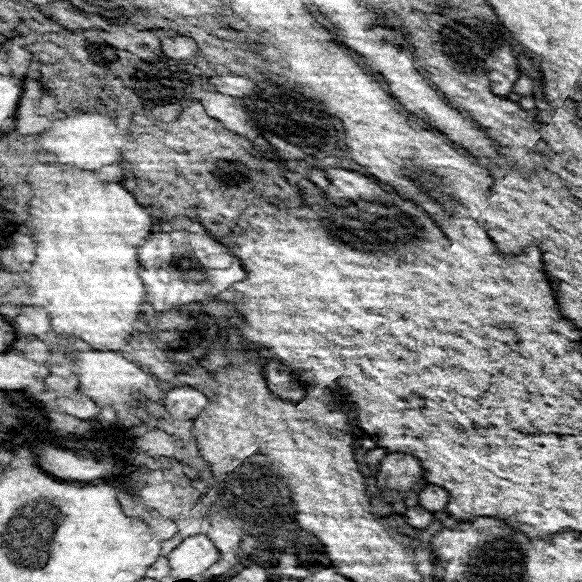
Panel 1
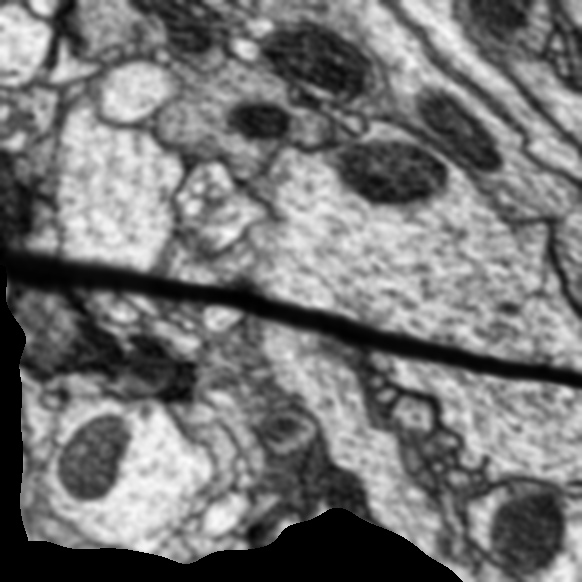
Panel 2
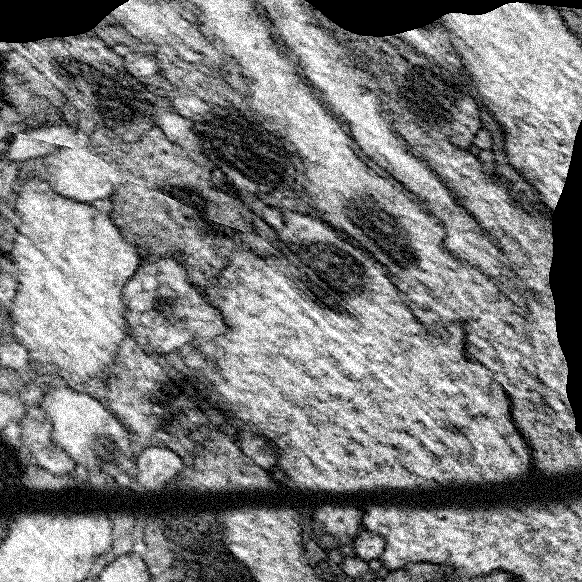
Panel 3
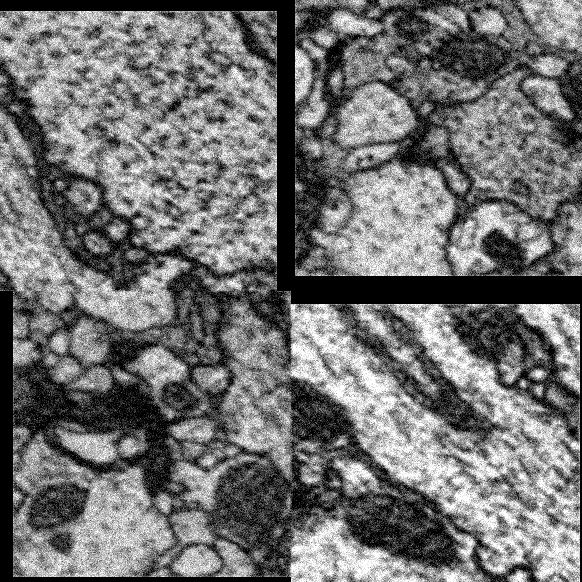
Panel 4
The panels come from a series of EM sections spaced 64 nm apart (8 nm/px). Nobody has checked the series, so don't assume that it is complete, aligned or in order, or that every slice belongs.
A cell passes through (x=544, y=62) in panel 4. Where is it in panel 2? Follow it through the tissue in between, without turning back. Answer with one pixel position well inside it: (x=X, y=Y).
(x=258, y=28)

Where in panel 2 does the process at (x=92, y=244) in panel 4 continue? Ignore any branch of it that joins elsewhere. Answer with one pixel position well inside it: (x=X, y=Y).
(x=459, y=480)

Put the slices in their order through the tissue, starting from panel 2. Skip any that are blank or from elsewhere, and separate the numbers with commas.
2, 3, 1, 4

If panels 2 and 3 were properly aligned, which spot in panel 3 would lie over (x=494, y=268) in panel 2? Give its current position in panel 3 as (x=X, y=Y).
(x=441, y=384)

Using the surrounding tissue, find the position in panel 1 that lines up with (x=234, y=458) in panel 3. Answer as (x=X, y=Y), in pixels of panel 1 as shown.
(x=260, y=394)

